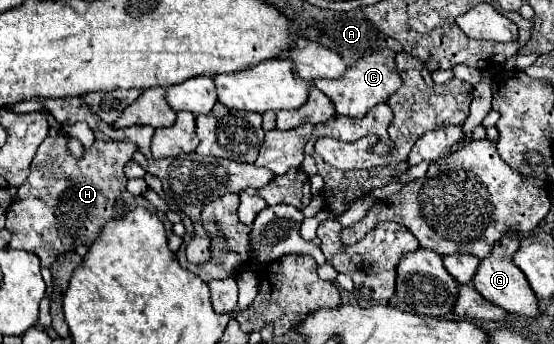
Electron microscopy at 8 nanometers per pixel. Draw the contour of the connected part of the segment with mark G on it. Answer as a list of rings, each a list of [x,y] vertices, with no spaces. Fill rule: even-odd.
[[[506,231],[504,239],[500,239],[500,243],[496,243],[496,247],[492,247],[492,253],[480,261],[480,267],[478,267],[472,283],[474,283],[476,291],[480,295],[484,295],[484,299],[506,309],[508,313],[534,317],[534,315],[538,315],[538,299],[536,299],[536,295],[532,295],[532,289],[528,287],[524,273],[514,265],[514,253],[516,253],[518,245],[520,245],[520,237],[514,231]]]

